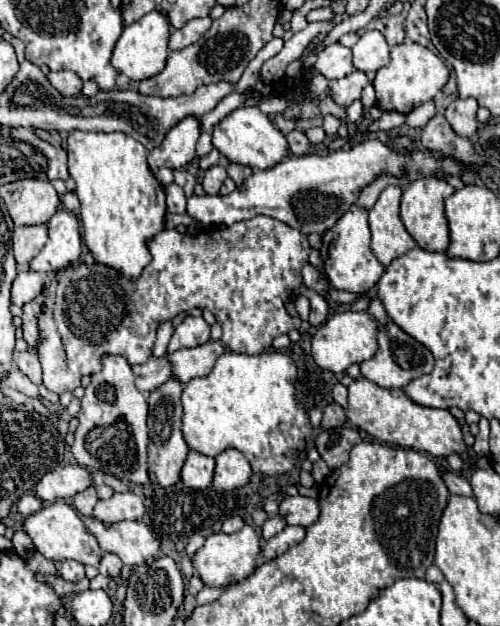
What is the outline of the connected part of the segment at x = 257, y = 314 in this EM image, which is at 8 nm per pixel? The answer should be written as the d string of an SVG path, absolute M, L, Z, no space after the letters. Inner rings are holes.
M254 216L250 220L242 220L242 222L236 222L234 226L230 228L222 228L222 230L204 230L200 232L198 236L190 236L190 234L180 234L178 230L164 230L160 232L160 236L156 236L156 240L150 240L148 242L148 248L150 248L150 254L152 254L152 262L144 268L140 280L124 280L122 276L116 274L116 270L108 268L108 266L102 266L102 264L92 264L92 266L86 266L84 262L80 264L74 264L74 266L68 266L66 270L62 270L48 286L48 300L46 300L46 306L48 310L44 314L38 316L38 324L40 324L40 332L42 332L42 344L38 346L38 352L40 352L40 364L42 364L42 370L44 370L44 386L50 390L50 392L56 392L56 394L62 394L62 392L74 392L76 386L80 386L80 378L84 374L92 374L92 372L98 372L100 370L100 354L120 354L124 356L130 364L142 364L144 360L148 360L148 356L152 354L152 346L154 346L154 340L156 340L156 328L166 322L166 320L172 320L176 314L180 312L188 312L192 310L192 306L200 306L200 308L208 308L216 320L220 322L222 326L222 342L232 350L232 352L242 352L242 354L260 354L260 352L266 352L272 348L272 340L280 334L286 334L290 330L290 326L300 326L300 320L290 316L286 312L286 304L294 298L294 294L298 294L298 288L302 284L302 276L300 276L300 268L308 262L308 254L310 254L310 244L308 244L308 238L300 232L296 232L294 228L288 228L286 224L280 224L280 220L272 220L268 216Z

